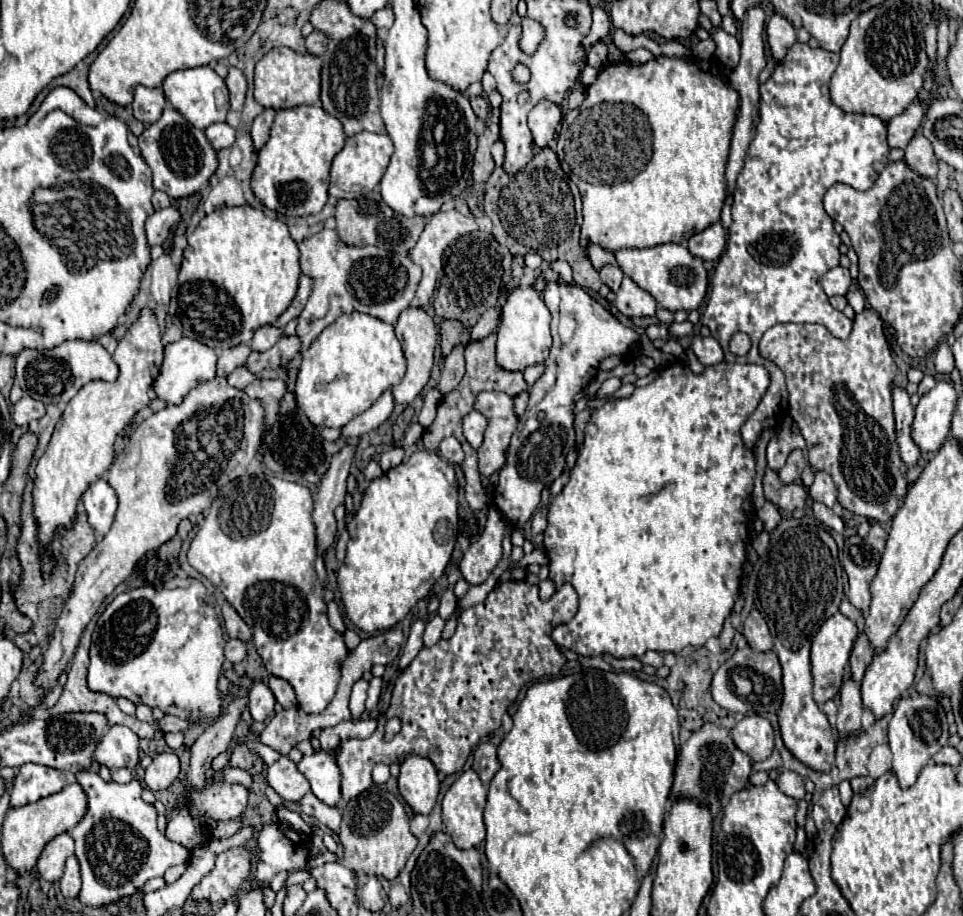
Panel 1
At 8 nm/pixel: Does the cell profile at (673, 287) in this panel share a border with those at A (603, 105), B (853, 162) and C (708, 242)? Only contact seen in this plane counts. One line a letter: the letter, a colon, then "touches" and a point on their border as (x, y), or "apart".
A: touches (647, 246)
B: touches (707, 291)
C: touches (691, 252)

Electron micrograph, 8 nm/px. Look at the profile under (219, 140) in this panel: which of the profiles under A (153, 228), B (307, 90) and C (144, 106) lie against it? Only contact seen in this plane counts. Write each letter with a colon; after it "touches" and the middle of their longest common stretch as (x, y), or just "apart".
A: apart
B: apart
C: apart

